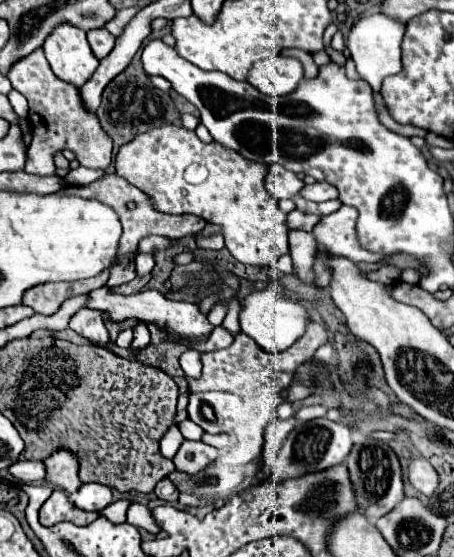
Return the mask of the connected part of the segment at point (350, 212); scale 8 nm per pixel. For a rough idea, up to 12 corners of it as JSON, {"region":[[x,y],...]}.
{"region":[[341,206],[313,228],[319,246],[351,262],[385,262],[357,242],[357,210]]}

